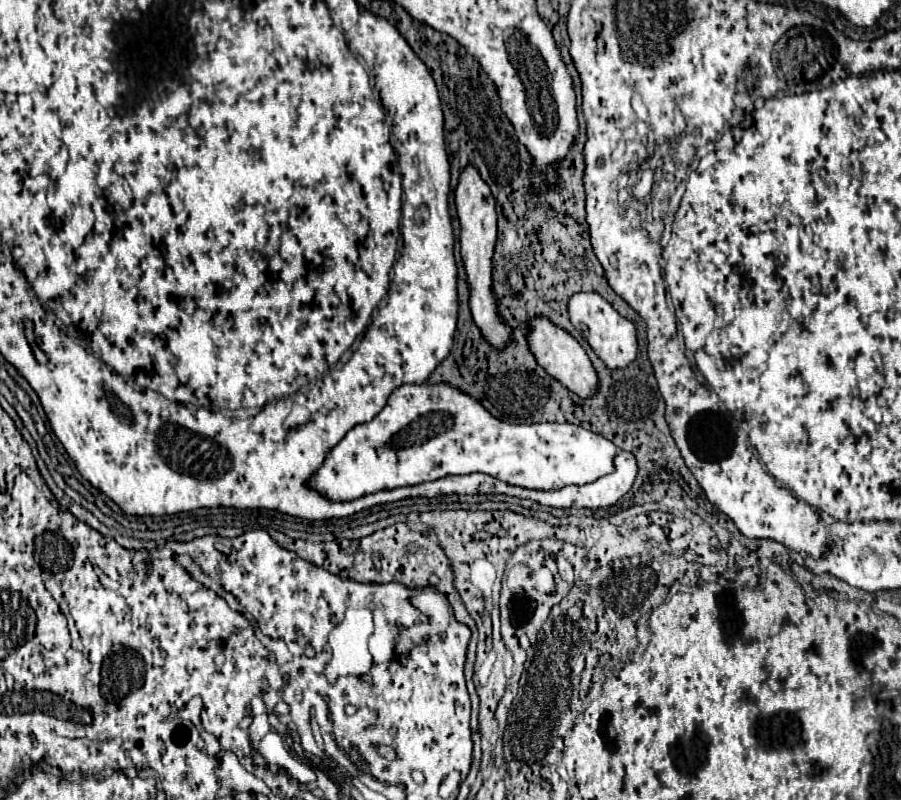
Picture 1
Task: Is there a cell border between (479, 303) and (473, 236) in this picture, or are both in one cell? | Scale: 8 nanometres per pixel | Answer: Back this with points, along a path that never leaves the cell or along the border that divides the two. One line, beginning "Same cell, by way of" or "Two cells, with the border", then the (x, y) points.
Same cell, by way of (476, 301), (482, 265)

